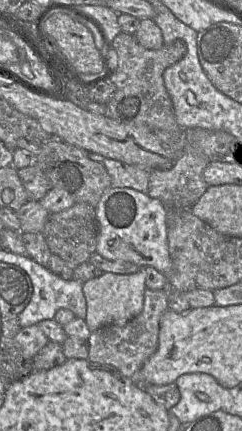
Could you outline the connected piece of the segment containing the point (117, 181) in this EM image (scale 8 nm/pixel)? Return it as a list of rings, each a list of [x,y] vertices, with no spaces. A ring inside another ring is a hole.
[[[87,152],[90,159],[100,162],[106,168],[113,188],[132,188],[147,193],[150,171],[136,165],[128,165],[120,161],[106,158],[94,152]]]

